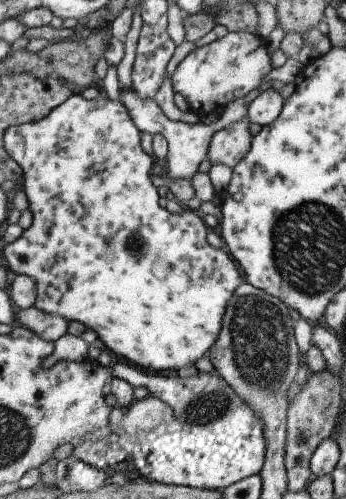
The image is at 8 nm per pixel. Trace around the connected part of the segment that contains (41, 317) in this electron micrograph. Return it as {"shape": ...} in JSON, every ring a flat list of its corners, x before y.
{"shape":[[34,306,26,310,16,310,16,315,20,326,28,328,30,332,34,332,38,338,46,340,46,342,54,342,66,333,67,320,56,314,48,314,38,311]]}

